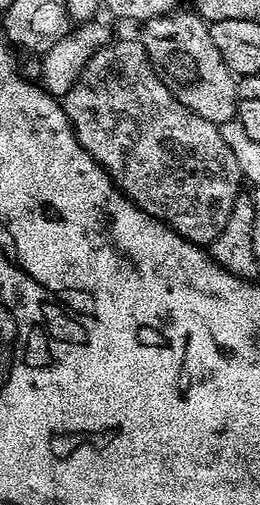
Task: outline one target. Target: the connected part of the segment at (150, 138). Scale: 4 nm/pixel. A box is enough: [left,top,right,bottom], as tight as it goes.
[68,56,242,246]

